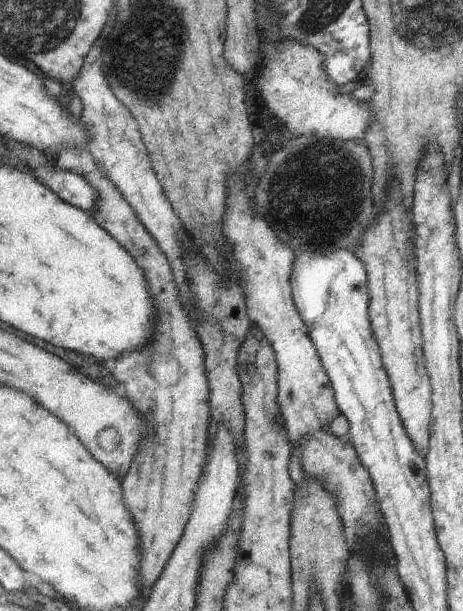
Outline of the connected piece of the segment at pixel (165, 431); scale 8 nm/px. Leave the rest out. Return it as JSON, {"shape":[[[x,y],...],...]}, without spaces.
{"shape":[[[85,161],[85,179],[95,185],[101,193],[95,221],[103,225],[119,243],[135,255],[145,271],[151,271],[151,287],[167,311],[163,327],[159,327],[159,339],[145,351],[135,351],[135,355],[123,355],[115,361],[113,375],[125,387],[127,397],[151,423],[155,423],[155,433],[147,439],[147,447],[137,457],[139,463],[131,467],[131,475],[123,481],[127,507],[135,511],[139,519],[139,529],[143,531],[145,545],[145,581],[153,585],[163,575],[171,555],[181,545],[187,531],[189,519],[195,511],[195,491],[203,479],[207,455],[209,455],[209,423],[211,423],[211,381],[207,375],[207,351],[205,345],[183,307],[181,293],[175,283],[171,261],[151,235],[151,231],[139,221],[139,215],[115,187],[115,183],[97,167]]]}

